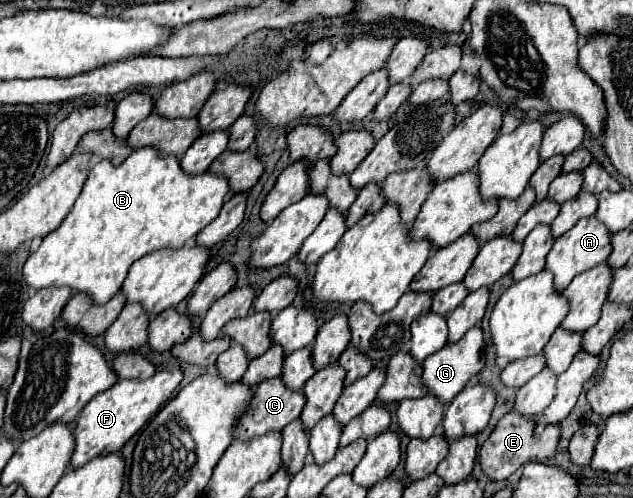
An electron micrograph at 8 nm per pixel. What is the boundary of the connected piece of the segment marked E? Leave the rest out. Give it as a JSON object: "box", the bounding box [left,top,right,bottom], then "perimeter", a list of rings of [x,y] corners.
{"box":[480,410,560,480],"perimeter":[[[516,410],[506,412],[500,418],[500,422],[496,424],[490,438],[480,448],[480,466],[482,466],[484,474],[494,478],[494,480],[506,480],[522,464],[526,464],[530,460],[546,462],[548,458],[552,458],[556,454],[556,450],[558,450],[560,428],[556,424],[550,424],[550,426],[544,428],[542,434],[534,434],[536,424],[538,424],[538,416],[524,416],[524,414],[516,412]]]}

